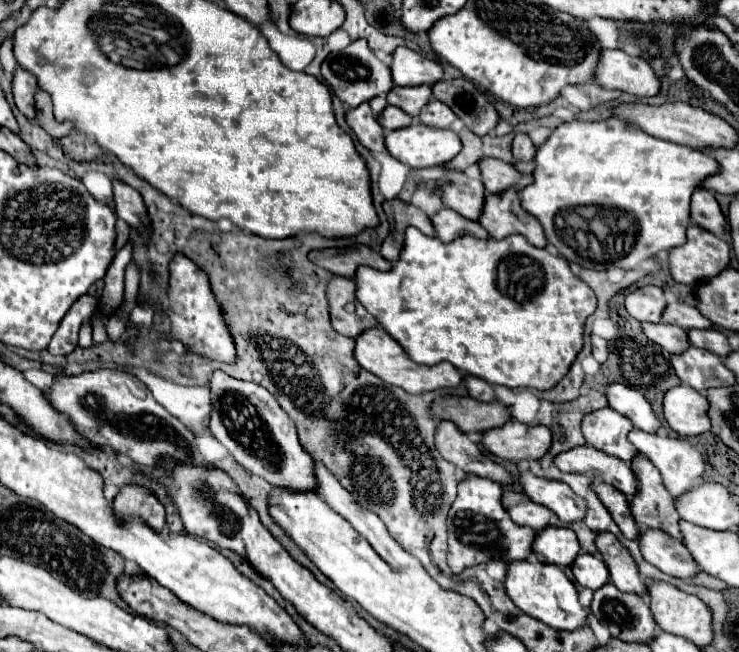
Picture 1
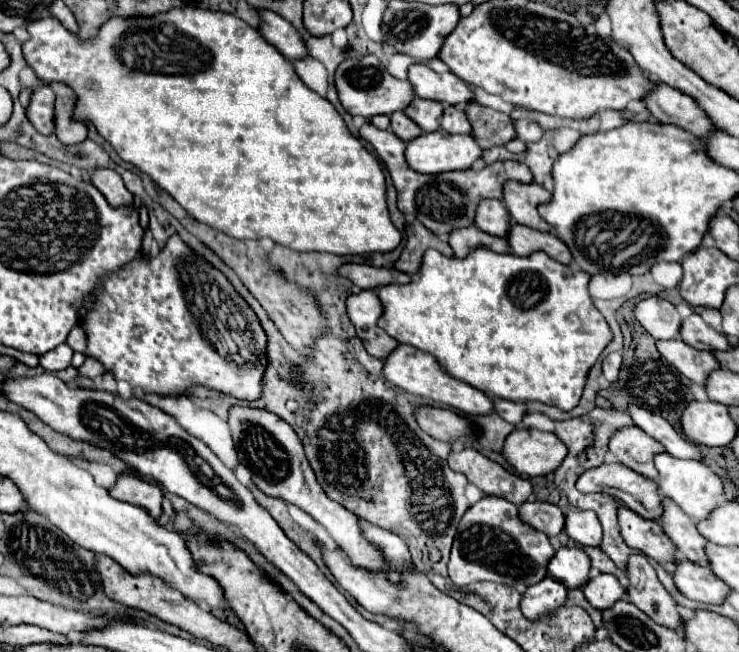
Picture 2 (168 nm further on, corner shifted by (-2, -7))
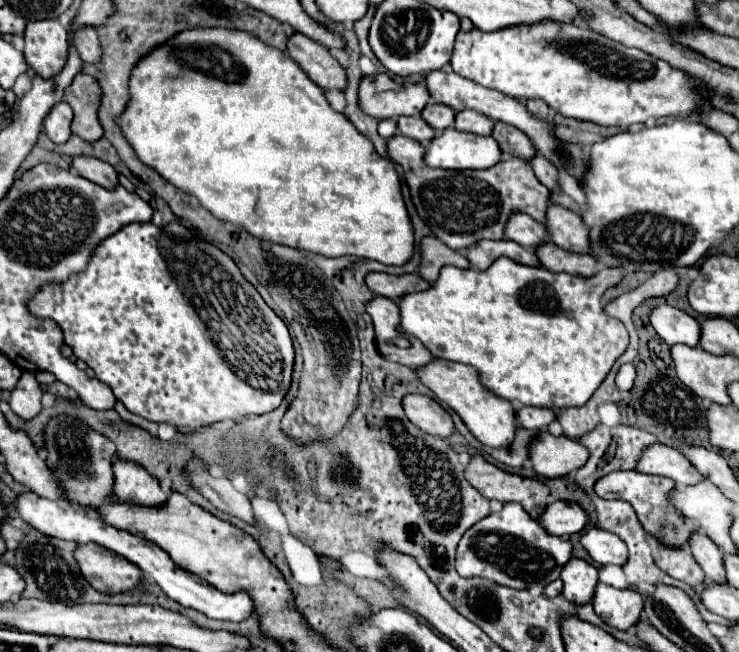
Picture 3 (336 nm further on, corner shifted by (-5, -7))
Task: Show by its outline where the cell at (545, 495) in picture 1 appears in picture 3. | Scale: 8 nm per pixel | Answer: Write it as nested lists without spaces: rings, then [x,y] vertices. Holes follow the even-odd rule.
[[[588,527],[582,535],[582,545],[598,565],[624,565],[628,549],[614,533],[604,533],[598,527]]]

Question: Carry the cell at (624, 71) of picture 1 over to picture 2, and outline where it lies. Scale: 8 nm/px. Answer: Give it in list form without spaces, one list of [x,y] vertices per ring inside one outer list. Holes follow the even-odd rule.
[[[653,81],[653,89],[641,99],[641,103],[651,111],[651,115],[669,125],[677,125],[693,135],[705,137],[705,133],[713,131],[713,123],[709,117],[693,103],[689,95],[661,83]]]

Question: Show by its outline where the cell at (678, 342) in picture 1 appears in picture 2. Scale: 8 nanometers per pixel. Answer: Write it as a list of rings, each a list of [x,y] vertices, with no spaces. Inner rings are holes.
[[[677,337],[669,341],[657,341],[657,349],[673,367],[679,369],[681,375],[695,381],[697,385],[703,385],[711,369],[719,367],[717,359],[711,357],[709,351],[693,349]]]

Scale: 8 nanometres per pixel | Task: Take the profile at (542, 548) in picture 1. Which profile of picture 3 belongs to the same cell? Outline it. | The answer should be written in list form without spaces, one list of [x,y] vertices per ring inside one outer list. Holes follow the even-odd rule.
[[[572,557],[564,565],[560,579],[564,581],[562,595],[564,595],[566,601],[570,601],[574,605],[584,605],[584,603],[592,601],[594,589],[596,589],[596,583],[598,583],[596,567],[592,567],[590,563],[586,563],[582,559]]]

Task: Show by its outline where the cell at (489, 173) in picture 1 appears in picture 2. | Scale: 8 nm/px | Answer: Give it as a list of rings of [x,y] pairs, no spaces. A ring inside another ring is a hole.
[[[505,181],[501,201],[505,209],[509,211],[509,215],[513,217],[513,221],[549,231],[549,225],[545,225],[545,221],[541,221],[537,213],[537,205],[541,201],[549,201],[549,191],[545,187],[537,183]]]

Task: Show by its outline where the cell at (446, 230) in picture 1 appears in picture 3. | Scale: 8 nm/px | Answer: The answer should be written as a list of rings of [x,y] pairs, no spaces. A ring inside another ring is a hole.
[[[480,241],[480,245],[468,249],[468,261],[470,267],[476,271],[486,271],[498,257],[510,257],[512,261],[518,261],[522,265],[536,267],[540,265],[538,257],[534,251],[524,249],[522,245],[514,241]]]

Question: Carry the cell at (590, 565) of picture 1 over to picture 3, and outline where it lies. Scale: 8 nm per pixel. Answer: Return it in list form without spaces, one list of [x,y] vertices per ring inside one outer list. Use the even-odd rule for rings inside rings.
[[[598,583],[592,605],[606,625],[618,631],[628,631],[640,621],[644,599],[634,589],[620,591],[606,583]]]

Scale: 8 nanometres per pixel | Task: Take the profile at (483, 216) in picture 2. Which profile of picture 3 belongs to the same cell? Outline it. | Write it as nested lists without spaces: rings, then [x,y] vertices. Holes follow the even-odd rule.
[[[516,213],[508,219],[506,239],[512,239],[512,241],[524,245],[526,249],[528,247],[538,249],[540,245],[548,243],[548,231],[546,231],[544,223],[538,223],[524,213]]]

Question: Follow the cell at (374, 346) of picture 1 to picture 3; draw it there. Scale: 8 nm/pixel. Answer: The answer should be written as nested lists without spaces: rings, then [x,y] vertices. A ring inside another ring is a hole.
[[[432,359],[426,367],[418,369],[420,381],[434,391],[434,395],[446,403],[450,409],[454,409],[460,419],[466,423],[470,433],[488,447],[500,449],[500,447],[510,447],[516,435],[516,409],[512,407],[510,401],[498,397],[492,393],[482,381],[480,373],[464,363],[454,363],[454,361],[444,361],[444,359]]]

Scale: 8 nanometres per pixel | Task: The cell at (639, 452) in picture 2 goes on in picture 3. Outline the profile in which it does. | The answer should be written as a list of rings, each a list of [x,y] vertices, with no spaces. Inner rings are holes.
[[[652,445],[648,447],[640,461],[638,461],[638,471],[648,473],[648,475],[662,475],[678,485],[696,485],[704,481],[704,477],[698,473],[698,469],[678,451],[666,445]]]

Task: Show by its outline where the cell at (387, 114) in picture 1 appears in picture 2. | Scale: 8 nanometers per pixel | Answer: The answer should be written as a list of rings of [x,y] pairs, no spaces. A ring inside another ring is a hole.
[[[397,111],[391,115],[391,131],[401,139],[401,141],[411,141],[413,137],[421,135],[421,127],[413,123],[403,111]]]

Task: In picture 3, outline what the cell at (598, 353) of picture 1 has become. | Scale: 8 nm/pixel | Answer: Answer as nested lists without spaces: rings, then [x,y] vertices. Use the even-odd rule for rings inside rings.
[[[626,363],[626,365],[620,367],[620,371],[618,371],[618,375],[616,375],[616,385],[618,385],[624,393],[628,393],[628,391],[634,387],[634,379],[636,379],[636,369],[634,369],[632,363]]]

